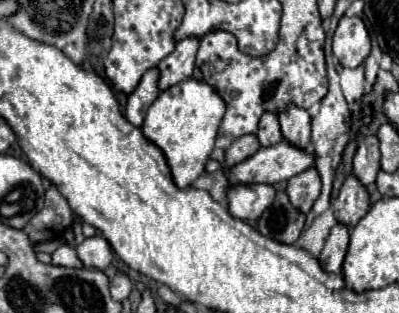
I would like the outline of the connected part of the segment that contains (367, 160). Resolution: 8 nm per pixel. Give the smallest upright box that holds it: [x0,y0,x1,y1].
[352,135,380,185]

